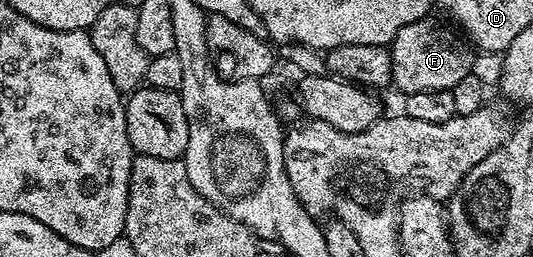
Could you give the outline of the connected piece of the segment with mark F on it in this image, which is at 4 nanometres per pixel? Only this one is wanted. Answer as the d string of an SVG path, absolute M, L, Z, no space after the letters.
M434 17L418 19L405 25L405 29L401 29L401 33L397 33L395 40L389 44L393 57L391 81L396 88L399 86L403 90L404 96L421 93L425 89L450 91L457 81L461 81L461 77L471 74L472 48L444 23L438 23Z

